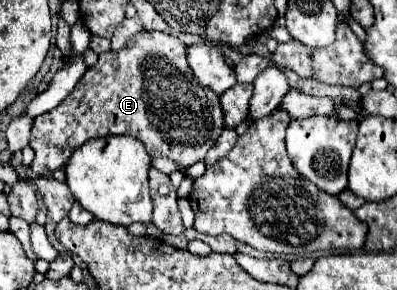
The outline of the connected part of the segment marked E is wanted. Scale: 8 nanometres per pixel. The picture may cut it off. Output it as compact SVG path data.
M140 31L128 39L124 49L100 53L98 63L86 71L70 95L58 107L34 119L30 147L34 149L36 157L30 169L36 175L48 177L56 169L64 167L72 157L72 151L84 145L84 141L106 135L132 135L144 143L150 157L168 157L184 167L190 167L206 157L206 151L218 139L222 129L224 117L220 99L212 89L200 85L200 81L194 77L186 59L184 43L168 33Z

